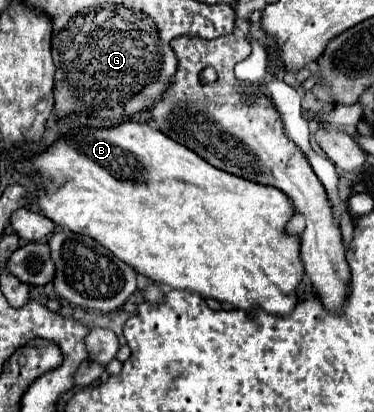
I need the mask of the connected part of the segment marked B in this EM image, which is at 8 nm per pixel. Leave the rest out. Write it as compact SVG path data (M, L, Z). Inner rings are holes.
M125 121L111 129L81 129L51 145L43 155L19 163L17 169L23 175L37 174L38 204L55 225L91 235L105 249L115 253L115 257L157 283L169 285L171 289L193 291L205 299L211 297L247 313L263 309L275 317L287 317L301 301L301 237L285 231L285 225L295 215L291 199L277 187L261 185L213 167L147 123ZM135 167L143 167L137 181Z

